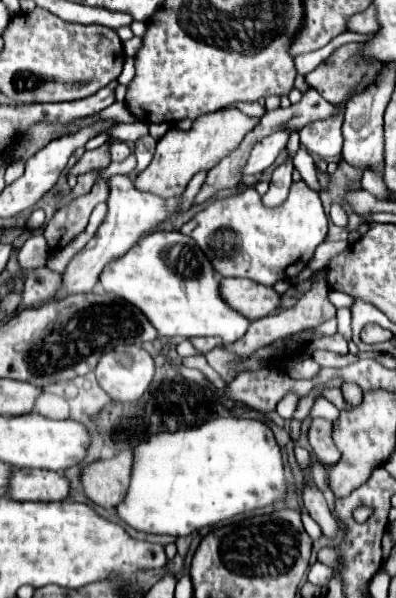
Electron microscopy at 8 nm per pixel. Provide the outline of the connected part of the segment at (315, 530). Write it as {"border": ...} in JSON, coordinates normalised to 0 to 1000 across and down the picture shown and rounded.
{"border":[[[760,858],[760,871],[765,871],[765,878],[770,878],[770,888],[785,895],[785,901],[801,901],[806,895],[811,895],[811,881],[780,865],[780,858]]]}

